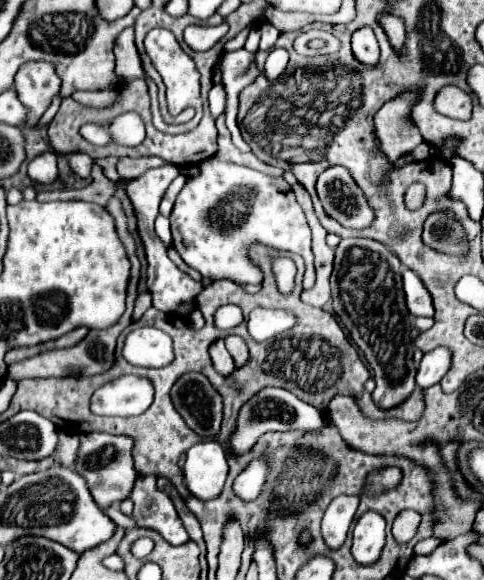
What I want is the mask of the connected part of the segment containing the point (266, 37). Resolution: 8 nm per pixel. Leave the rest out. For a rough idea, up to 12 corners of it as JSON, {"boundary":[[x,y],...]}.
{"boundary":[[262,23],[258,51],[271,49],[281,33]]}

